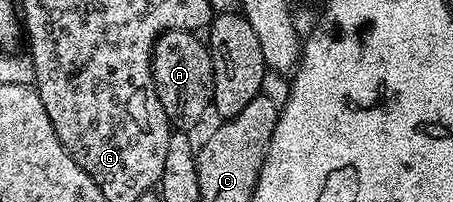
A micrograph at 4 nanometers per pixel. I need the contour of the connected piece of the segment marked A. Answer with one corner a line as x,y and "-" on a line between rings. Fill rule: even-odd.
172,29
158,37
153,45
153,82
163,103
170,126
177,131
193,131
211,109
213,100
213,68
209,46
196,32

